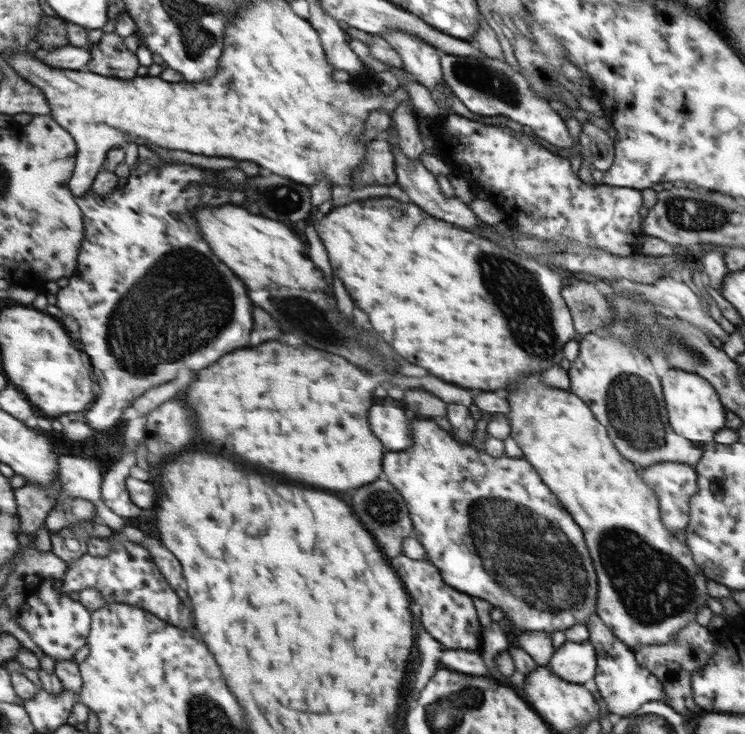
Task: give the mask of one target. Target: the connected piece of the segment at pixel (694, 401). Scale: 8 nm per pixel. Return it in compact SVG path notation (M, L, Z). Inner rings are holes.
M663 368L662 382L665 387L665 406L669 413L673 430L684 438L700 446L701 442L711 442L714 434L726 426L726 406L718 398L717 389L709 379L699 374L674 368Z

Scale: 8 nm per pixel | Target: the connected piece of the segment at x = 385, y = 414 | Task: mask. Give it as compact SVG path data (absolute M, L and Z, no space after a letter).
M382 402L378 406L372 407L372 412L369 411L369 422L372 426L373 433L377 435L382 442L386 442L386 448L388 450L394 450L394 452L400 452L400 450L406 450L412 446L412 429L410 429L410 418L412 415L406 412L404 408L396 408L394 406L382 406Z

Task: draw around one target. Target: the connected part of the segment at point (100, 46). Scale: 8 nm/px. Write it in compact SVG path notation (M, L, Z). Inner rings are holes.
M115 31L105 33L99 43L90 47L94 58L87 70L109 77L134 79L142 66L138 56L126 46L124 37Z

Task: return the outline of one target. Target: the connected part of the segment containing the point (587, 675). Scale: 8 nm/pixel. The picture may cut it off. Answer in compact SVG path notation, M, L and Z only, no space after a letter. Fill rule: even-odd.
M566 641L560 644L550 661L545 664L551 674L578 685L593 683L598 664L597 654L592 642Z

